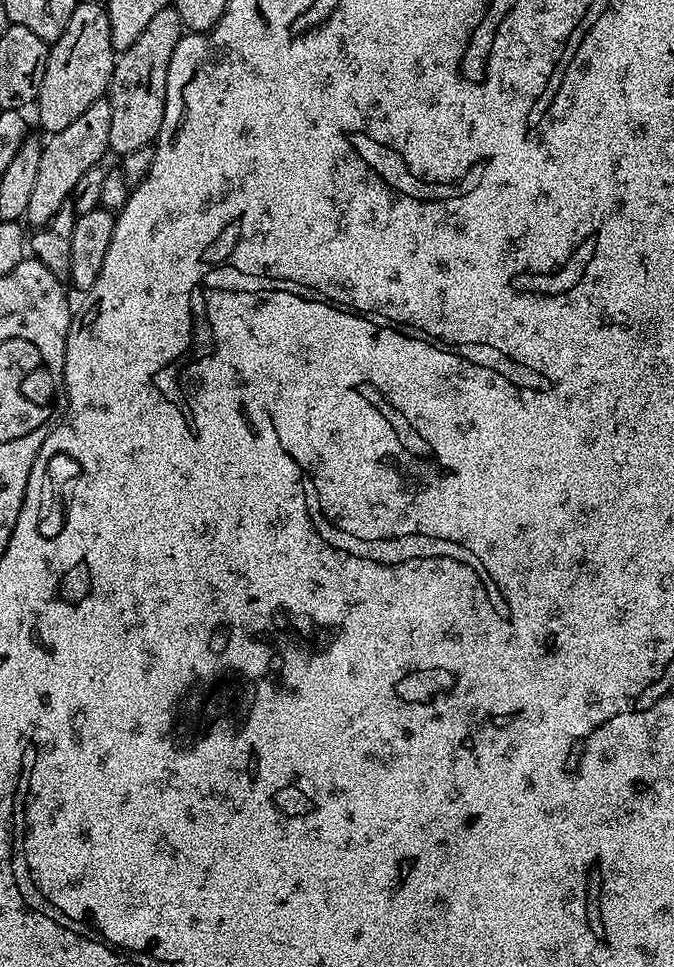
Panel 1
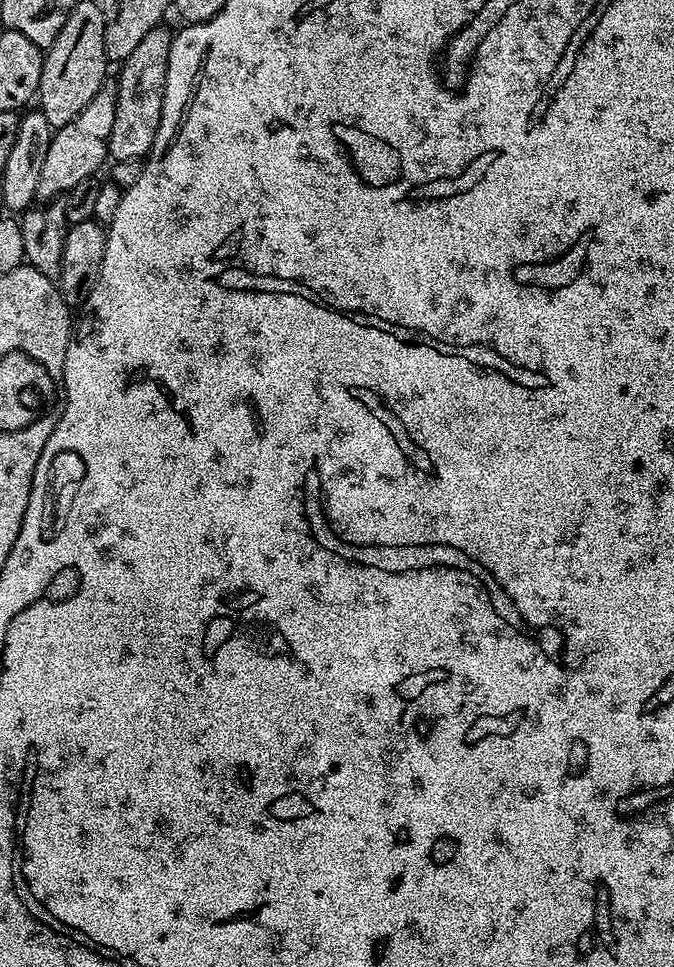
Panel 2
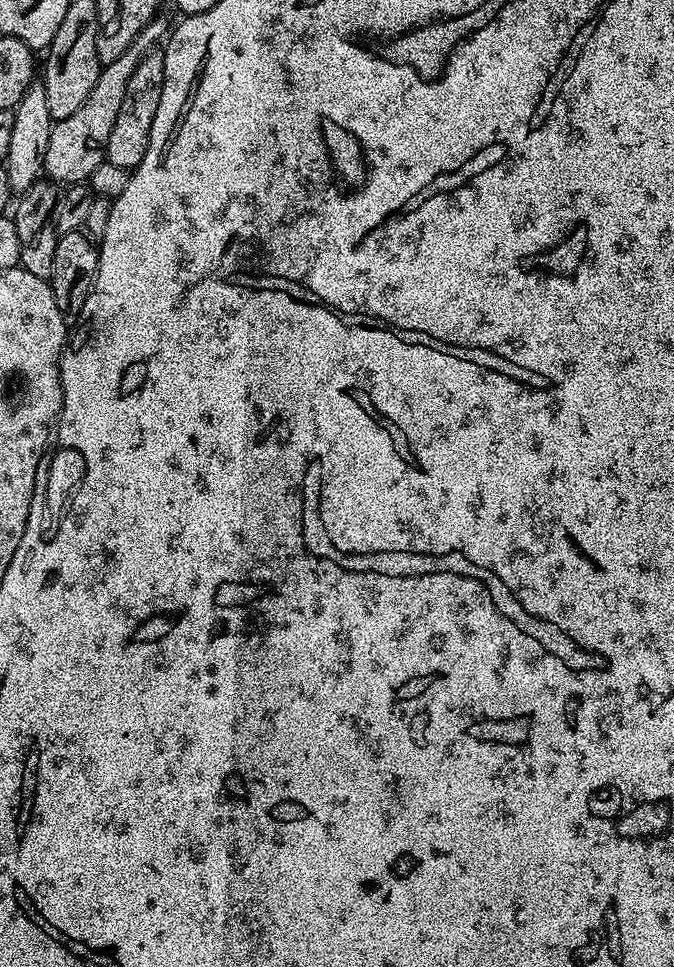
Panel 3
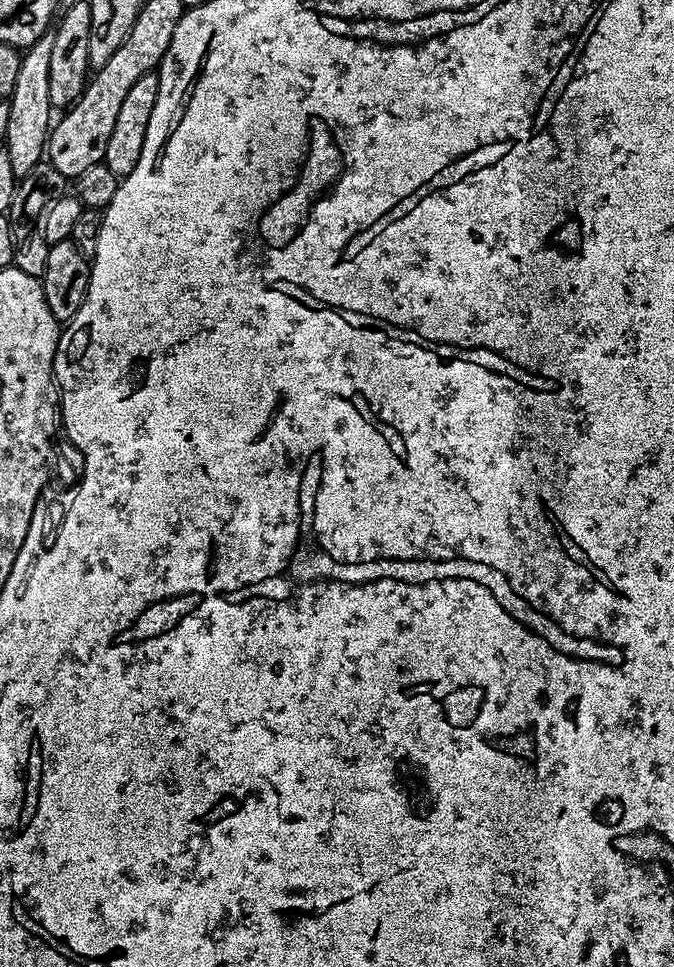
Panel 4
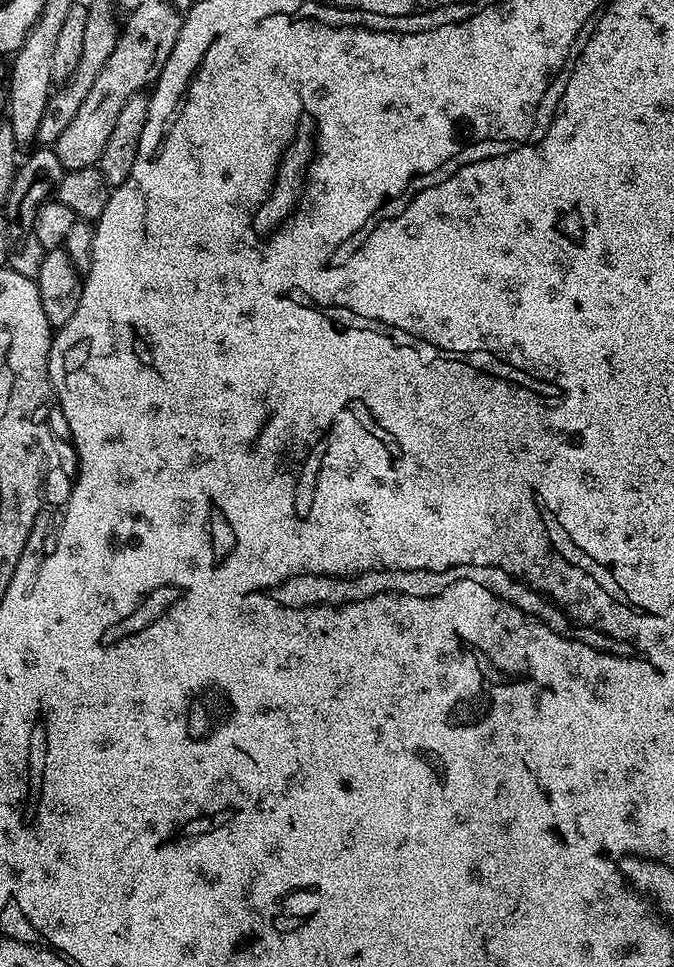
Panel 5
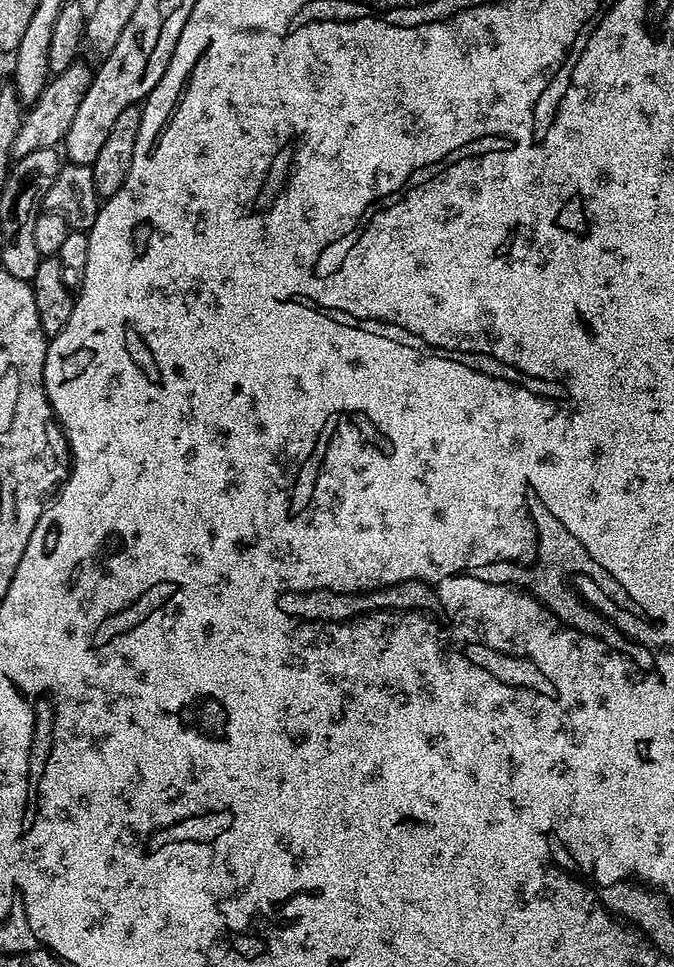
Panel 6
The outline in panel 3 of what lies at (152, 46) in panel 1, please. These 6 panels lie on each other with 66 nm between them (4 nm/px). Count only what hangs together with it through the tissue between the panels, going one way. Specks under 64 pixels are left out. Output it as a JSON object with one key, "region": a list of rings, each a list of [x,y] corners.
{"region":[[[153,50],[143,56],[134,74],[130,74],[130,82],[126,85],[126,98],[122,98],[122,110],[118,110],[118,122],[114,122],[110,142],[106,142],[104,154],[114,166],[131,170],[142,162],[146,146],[150,142],[150,130],[154,126],[154,114],[158,114],[158,102],[162,102],[163,85],[164,53]]]}

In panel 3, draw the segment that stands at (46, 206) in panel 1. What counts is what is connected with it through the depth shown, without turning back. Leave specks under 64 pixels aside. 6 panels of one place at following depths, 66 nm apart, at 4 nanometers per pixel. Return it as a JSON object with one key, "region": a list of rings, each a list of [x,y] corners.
{"region":[[[157,18],[147,24],[132,40],[131,46],[126,50],[126,54],[122,54],[122,58],[101,67],[98,82],[94,82],[94,90],[90,90],[86,102],[82,102],[82,106],[78,106],[78,110],[74,110],[70,118],[53,123],[50,142],[46,142],[43,171],[45,177],[57,180],[60,186],[71,186],[85,183],[88,176],[94,174],[94,170],[106,158],[106,142],[110,142],[114,122],[118,122],[118,110],[122,110],[122,98],[126,98],[126,85],[130,82],[130,74],[134,74],[143,56],[153,51],[154,46],[165,39],[169,28],[170,24],[163,18]]]}

